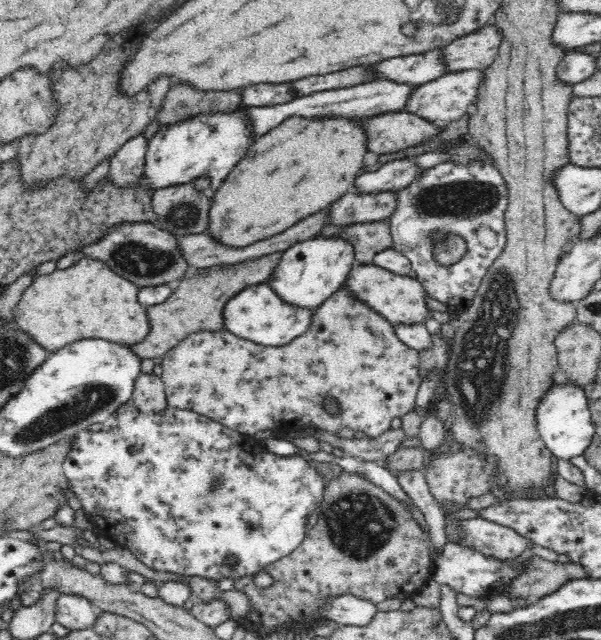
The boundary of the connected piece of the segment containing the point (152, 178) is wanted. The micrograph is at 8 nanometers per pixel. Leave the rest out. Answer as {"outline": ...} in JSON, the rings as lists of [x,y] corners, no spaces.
{"outline":[[[241,105],[241,109],[226,114],[201,114],[180,124],[159,128],[147,147],[143,173],[138,181],[139,188],[154,192],[174,185],[191,184],[193,179],[204,175],[211,179],[211,194],[213,194],[252,145],[251,126],[243,116],[243,108],[247,107]]]}

